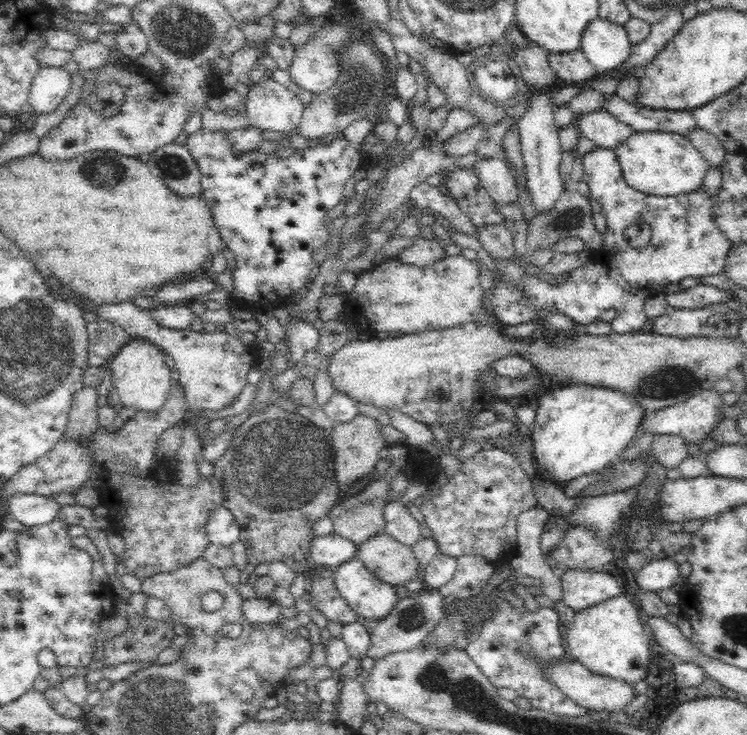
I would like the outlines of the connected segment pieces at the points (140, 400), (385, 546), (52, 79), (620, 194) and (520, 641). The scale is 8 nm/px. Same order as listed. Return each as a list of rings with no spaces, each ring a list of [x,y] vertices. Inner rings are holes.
[[[140,338],[127,342],[105,365],[112,374],[113,386],[118,390],[123,406],[137,411],[156,412],[169,400],[173,382],[170,367],[164,361],[164,352]]]
[[[386,533],[374,534],[358,543],[355,556],[372,574],[393,587],[419,578],[418,561],[411,546],[400,544]]]
[[[43,66],[32,78],[28,90],[28,102],[34,112],[48,114],[54,112],[70,92],[71,74],[63,67]]]
[[[596,147],[582,156],[583,181],[588,185],[592,198],[596,198],[606,217],[606,232],[602,233],[602,246],[594,252],[594,258],[586,265],[570,272],[569,278],[563,284],[548,284],[542,276],[525,274],[518,285],[501,283],[492,290],[492,307],[495,316],[503,325],[516,326],[530,321],[542,322],[558,310],[568,316],[576,325],[590,325],[606,310],[614,309],[616,318],[611,321],[611,330],[617,334],[636,333],[648,328],[649,321],[644,312],[644,302],[657,294],[659,287],[667,287],[681,280],[693,277],[701,278],[723,273],[723,268],[731,247],[731,243],[718,229],[712,206],[714,201],[703,187],[689,193],[676,196],[650,196],[634,190],[623,177],[615,149]],[[646,223],[651,228],[652,236],[648,246],[643,248],[632,247],[624,239],[624,230],[632,224]]]
[[[498,598],[499,611],[494,611],[485,621],[479,624],[477,629],[467,636],[468,644],[465,651],[472,657],[472,660],[482,673],[490,679],[496,688],[509,688],[515,692],[515,696],[524,696],[531,702],[532,707],[548,713],[560,714],[562,716],[584,716],[588,710],[577,702],[565,697],[559,688],[554,686],[543,674],[545,668],[552,663],[560,662],[567,655],[560,644],[560,632],[558,631],[558,612],[547,607],[539,607],[535,612],[525,609],[520,613],[514,609],[506,600]]]

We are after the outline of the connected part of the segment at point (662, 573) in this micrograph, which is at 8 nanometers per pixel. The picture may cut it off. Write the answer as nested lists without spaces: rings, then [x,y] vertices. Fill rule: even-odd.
[[[673,558],[654,559],[642,565],[635,574],[637,588],[646,592],[676,591],[676,579],[680,576],[678,563]]]

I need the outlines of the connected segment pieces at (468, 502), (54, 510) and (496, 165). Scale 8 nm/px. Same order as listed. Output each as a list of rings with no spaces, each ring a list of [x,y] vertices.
[[[493,447],[482,449],[472,458],[466,459],[441,491],[430,499],[425,498],[419,508],[424,515],[423,525],[432,531],[440,553],[454,558],[480,555],[493,561],[498,558],[506,560],[513,553],[517,539],[517,518],[522,512],[536,506],[532,481],[520,463],[508,451]]]
[[[16,493],[7,498],[6,502],[6,508],[11,516],[25,527],[54,522],[60,508],[52,497],[39,494]]]
[[[495,156],[479,160],[471,166],[479,184],[488,191],[495,203],[516,203],[518,188],[502,157]]]

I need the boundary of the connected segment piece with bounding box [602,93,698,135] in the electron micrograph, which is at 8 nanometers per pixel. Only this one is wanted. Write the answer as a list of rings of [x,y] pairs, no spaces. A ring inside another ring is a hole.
[[[617,93],[604,100],[602,110],[628,124],[635,132],[657,130],[687,135],[698,127],[689,110],[647,109],[628,102]]]

